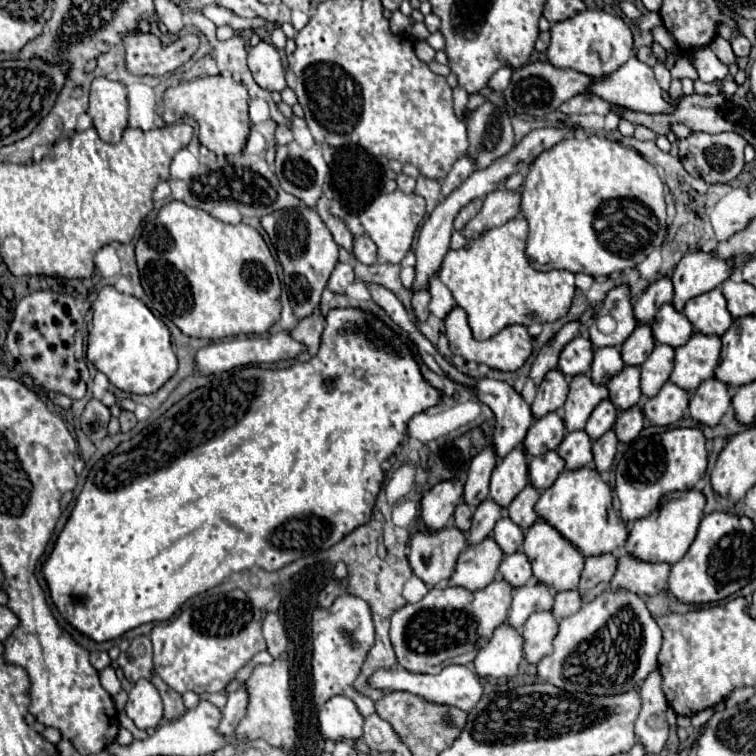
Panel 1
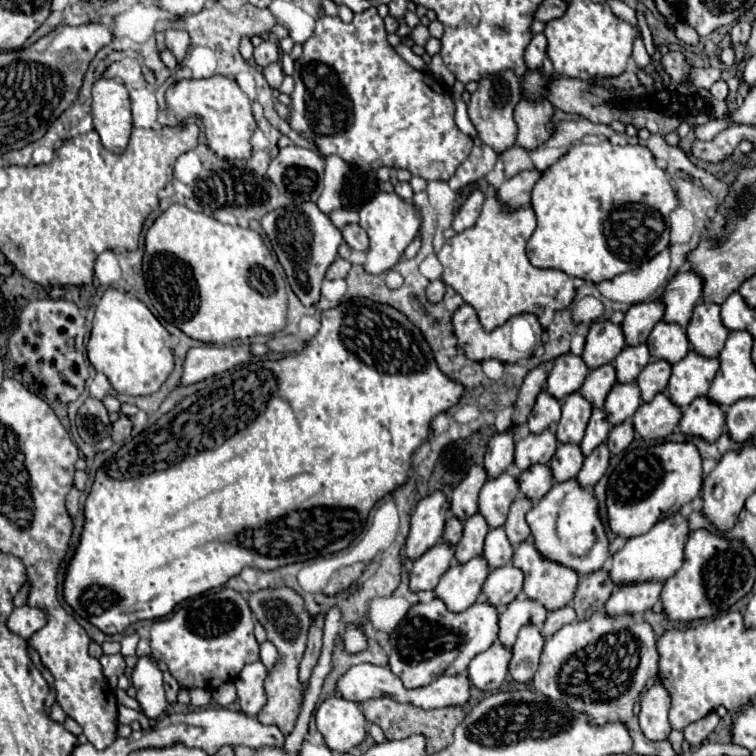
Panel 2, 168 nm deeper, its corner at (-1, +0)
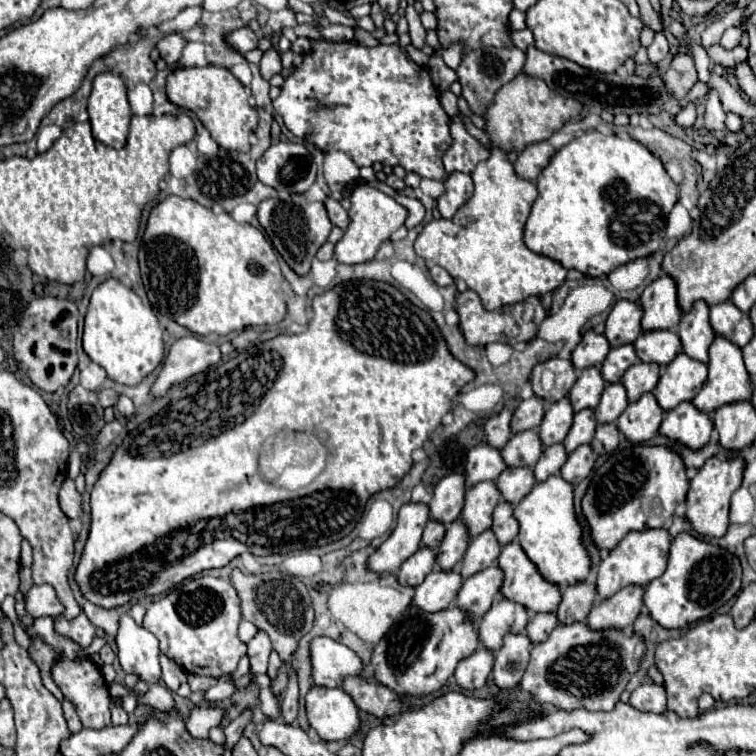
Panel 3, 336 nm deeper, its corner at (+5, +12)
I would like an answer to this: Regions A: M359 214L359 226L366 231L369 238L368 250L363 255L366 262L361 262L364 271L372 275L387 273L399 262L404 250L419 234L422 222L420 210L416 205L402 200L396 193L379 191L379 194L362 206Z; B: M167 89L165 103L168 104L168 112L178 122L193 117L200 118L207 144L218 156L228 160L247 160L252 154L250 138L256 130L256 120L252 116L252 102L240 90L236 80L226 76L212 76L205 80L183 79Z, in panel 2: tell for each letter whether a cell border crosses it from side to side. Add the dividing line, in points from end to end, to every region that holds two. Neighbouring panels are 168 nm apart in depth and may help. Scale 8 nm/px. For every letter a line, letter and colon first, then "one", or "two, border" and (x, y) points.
A: one
B: one

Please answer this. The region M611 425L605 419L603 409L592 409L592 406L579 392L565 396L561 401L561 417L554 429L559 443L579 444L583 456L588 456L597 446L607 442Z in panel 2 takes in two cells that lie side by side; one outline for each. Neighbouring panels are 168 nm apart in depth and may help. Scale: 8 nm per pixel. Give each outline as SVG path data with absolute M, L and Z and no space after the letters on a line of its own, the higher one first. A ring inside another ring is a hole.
M579 392L565 396L561 401L561 417L554 429L559 443L579 444L592 415L592 406Z
M593 409L590 420L588 421L584 437L579 442L583 456L588 456L597 446L607 442L608 433L611 425L605 419L603 409Z

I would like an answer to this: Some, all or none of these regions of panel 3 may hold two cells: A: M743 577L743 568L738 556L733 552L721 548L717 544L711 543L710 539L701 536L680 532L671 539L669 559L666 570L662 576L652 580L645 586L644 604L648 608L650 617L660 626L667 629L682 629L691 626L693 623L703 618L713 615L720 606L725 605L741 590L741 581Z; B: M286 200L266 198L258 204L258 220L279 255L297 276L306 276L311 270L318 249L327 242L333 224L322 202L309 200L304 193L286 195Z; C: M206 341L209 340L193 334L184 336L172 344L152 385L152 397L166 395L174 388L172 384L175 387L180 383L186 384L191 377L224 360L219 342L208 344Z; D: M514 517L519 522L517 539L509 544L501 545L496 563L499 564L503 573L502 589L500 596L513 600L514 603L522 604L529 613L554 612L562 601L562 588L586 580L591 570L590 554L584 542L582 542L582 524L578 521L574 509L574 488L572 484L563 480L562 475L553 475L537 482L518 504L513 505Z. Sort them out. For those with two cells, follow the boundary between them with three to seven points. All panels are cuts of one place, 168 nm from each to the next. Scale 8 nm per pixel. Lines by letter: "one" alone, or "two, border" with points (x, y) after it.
A: one
B: one
C: one
D: two, border (517, 539), (521, 549), (535, 567), (547, 579), (562, 587)

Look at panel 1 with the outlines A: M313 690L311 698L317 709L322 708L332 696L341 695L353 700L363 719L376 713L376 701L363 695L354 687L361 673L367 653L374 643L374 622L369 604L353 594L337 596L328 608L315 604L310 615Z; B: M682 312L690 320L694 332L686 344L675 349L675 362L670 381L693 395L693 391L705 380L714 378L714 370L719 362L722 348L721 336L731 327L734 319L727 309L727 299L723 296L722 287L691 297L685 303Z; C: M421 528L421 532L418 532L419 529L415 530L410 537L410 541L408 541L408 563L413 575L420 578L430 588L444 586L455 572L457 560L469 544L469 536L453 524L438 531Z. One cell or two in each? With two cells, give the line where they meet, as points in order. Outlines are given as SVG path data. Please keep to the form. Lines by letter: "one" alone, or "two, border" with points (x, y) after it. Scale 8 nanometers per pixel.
A: one
B: two, border (694, 332), (715, 333), (720, 337)
C: one

